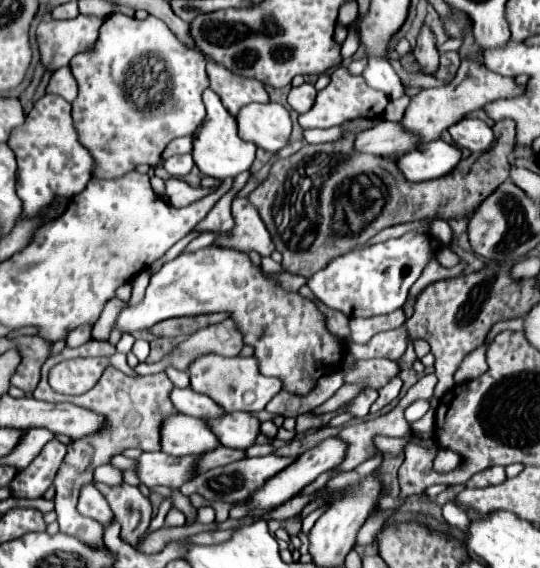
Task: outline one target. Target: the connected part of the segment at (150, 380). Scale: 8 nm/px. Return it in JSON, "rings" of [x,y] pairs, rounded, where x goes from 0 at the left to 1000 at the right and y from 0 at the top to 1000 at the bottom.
{"rings":[[[169,597],[161,600],[157,607],[143,611],[143,614],[117,614],[109,625],[102,629],[91,629],[76,650],[76,671],[61,692],[65,702],[76,702],[76,706],[94,706],[94,710],[109,710],[109,706],[128,706],[135,713],[157,713],[165,717],[169,724],[180,724],[187,731],[198,734],[202,741],[202,752],[176,762],[176,766],[165,766],[165,769],[154,769],[154,773],[143,773],[128,783],[124,790],[124,801],[117,808],[117,819],[102,840],[102,857],[106,857],[106,868],[102,868],[102,900],[106,900],[106,921],[109,921],[109,931],[113,938],[120,942],[139,942],[143,949],[150,949],[150,956],[165,960],[165,963],[187,963],[187,949],[191,949],[191,924],[176,914],[165,914],[165,910],[154,910],[146,900],[143,900],[143,879],[146,879],[146,864],[157,850],[165,850],[172,843],[172,826],[183,822],[183,819],[194,819],[209,801],[224,798],[228,790],[235,787],[254,787],[261,794],[298,794],[298,748],[302,748],[302,738],[306,734],[317,734],[317,731],[328,731],[328,720],[320,720],[320,706],[313,706],[313,692],[320,688],[320,674],[313,671],[313,664],[306,657],[291,657],[291,660],[269,660],[269,664],[235,664],[231,657],[224,657],[220,650],[213,646],[198,646],[194,657],[187,660],[183,674],[146,695],[146,699],[131,699],[131,695],[113,695],[106,688],[98,688],[87,674],[87,657],[94,646],[102,646],[106,639],[120,636],[120,632],[131,632],[131,629],[202,629],[209,625],[209,607],[202,607],[198,600],[180,600],[180,597]]]}

